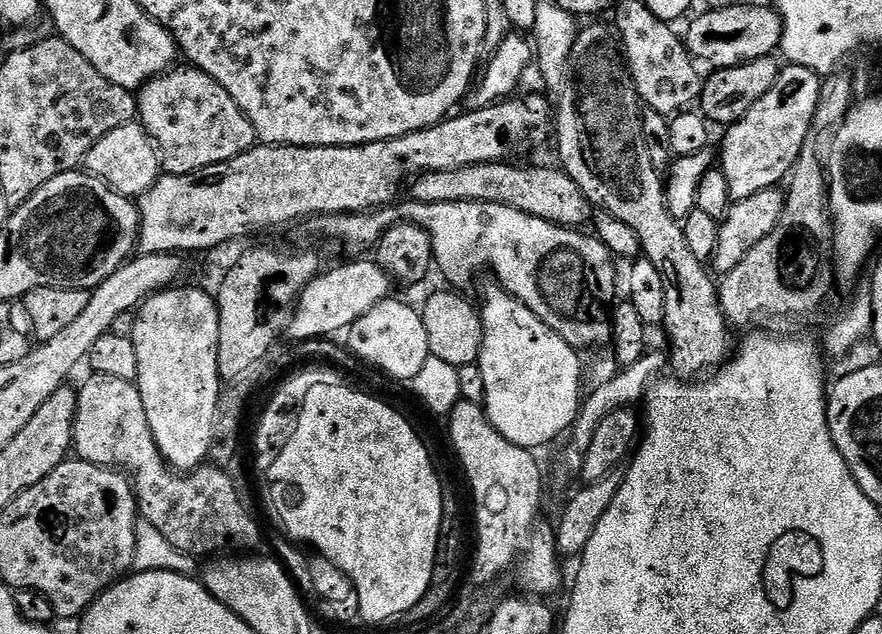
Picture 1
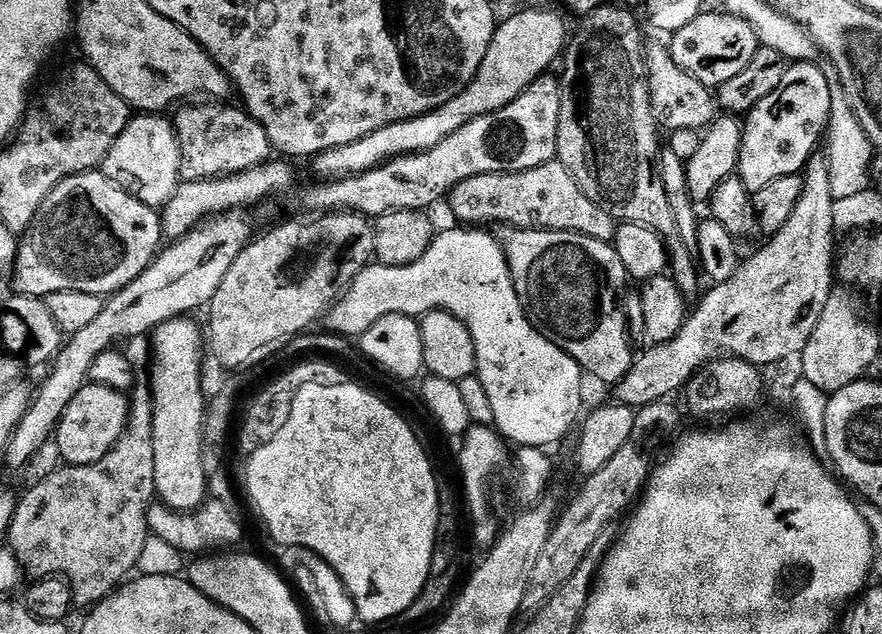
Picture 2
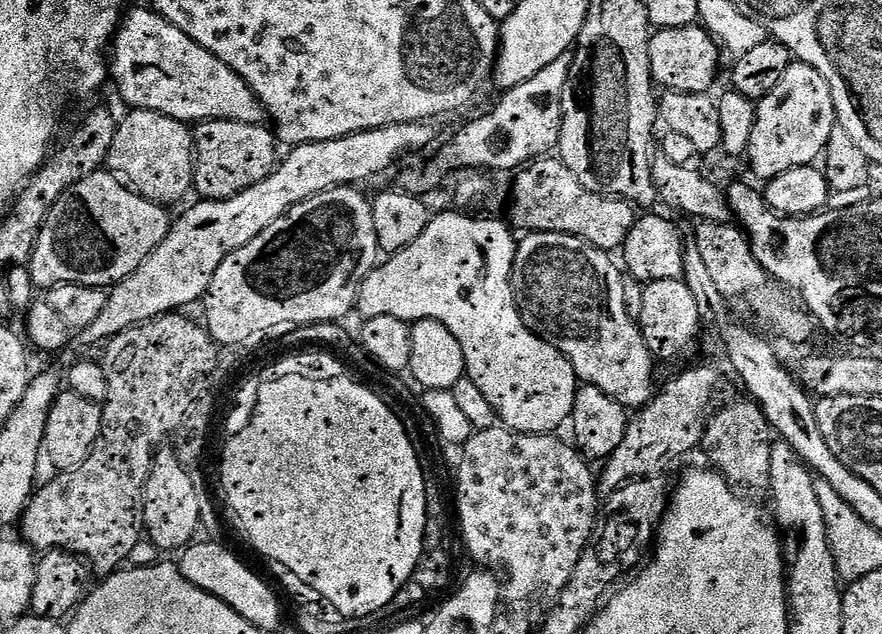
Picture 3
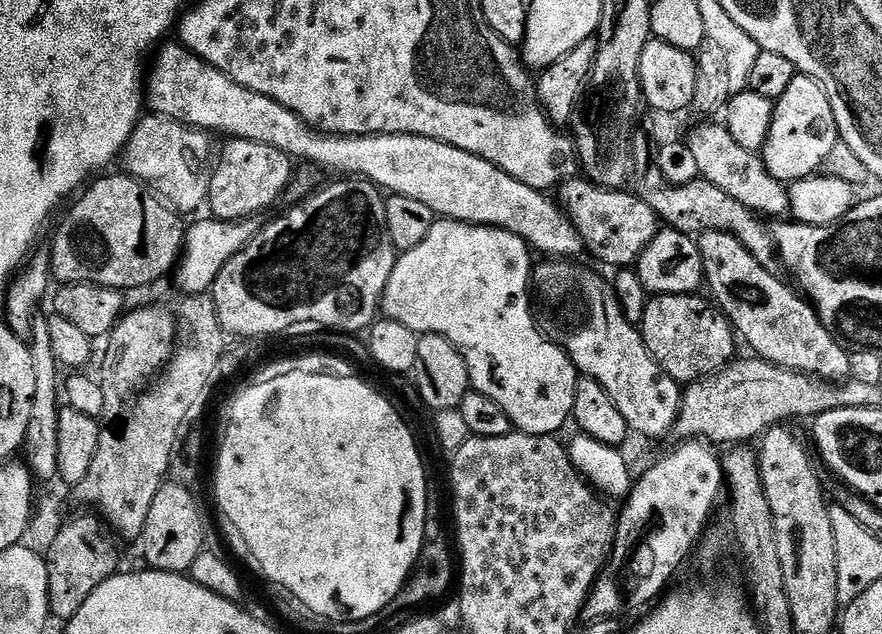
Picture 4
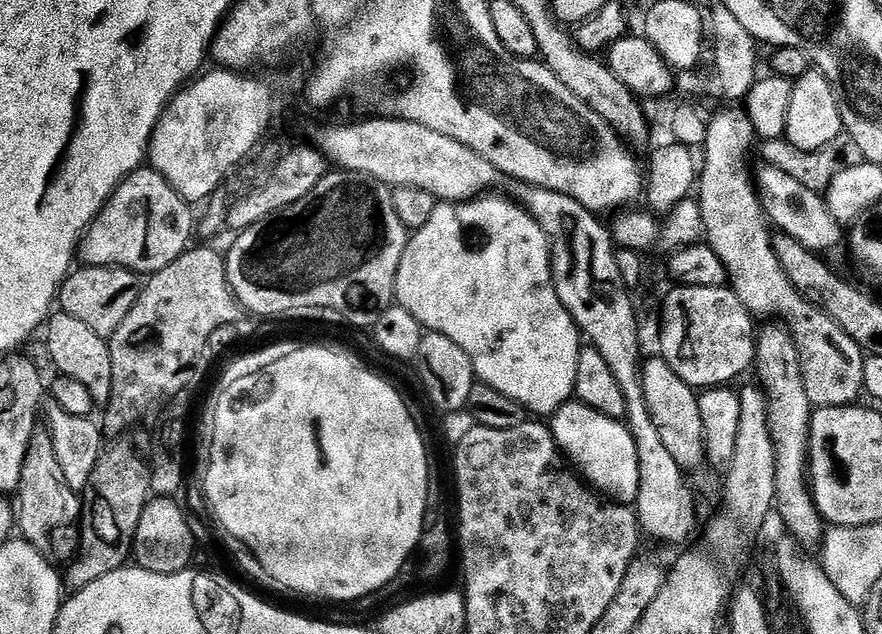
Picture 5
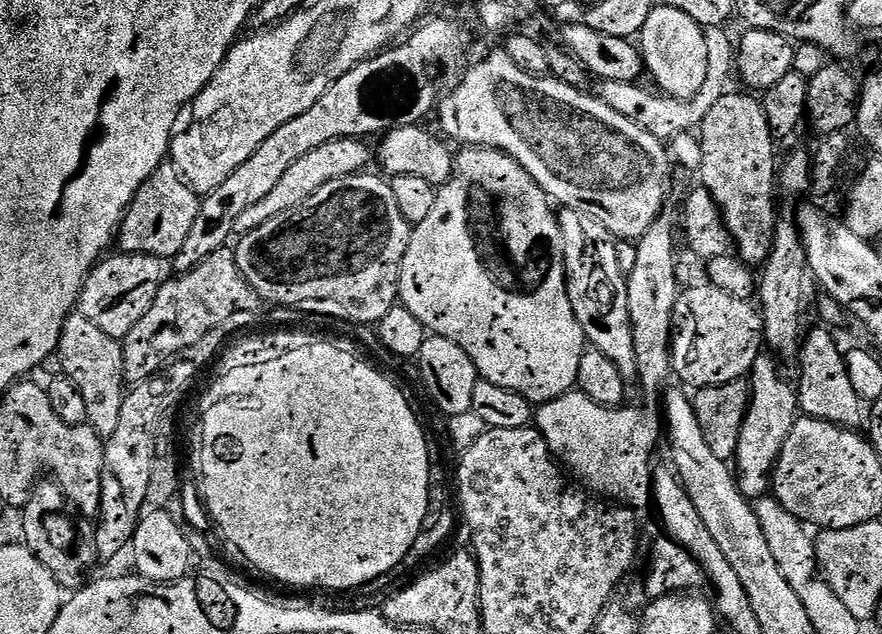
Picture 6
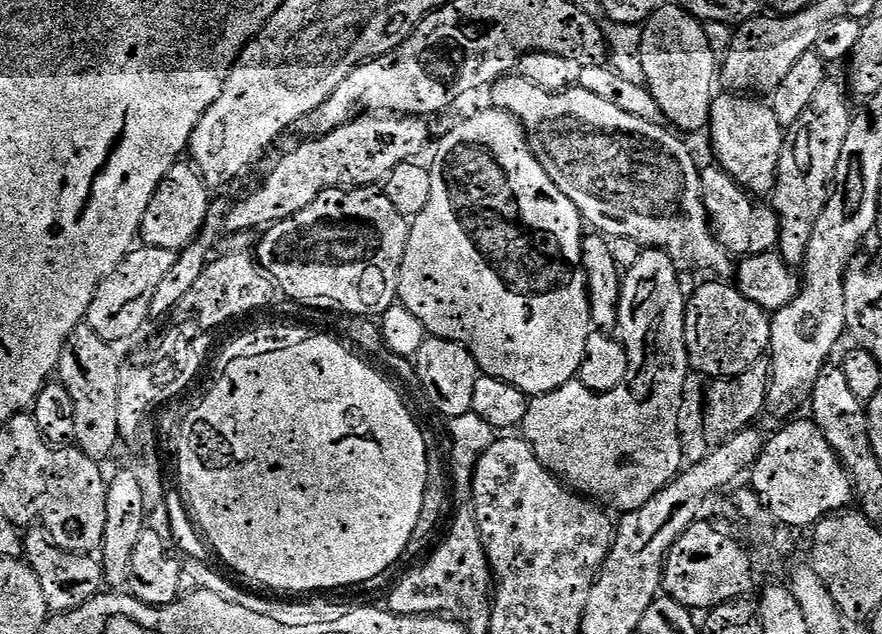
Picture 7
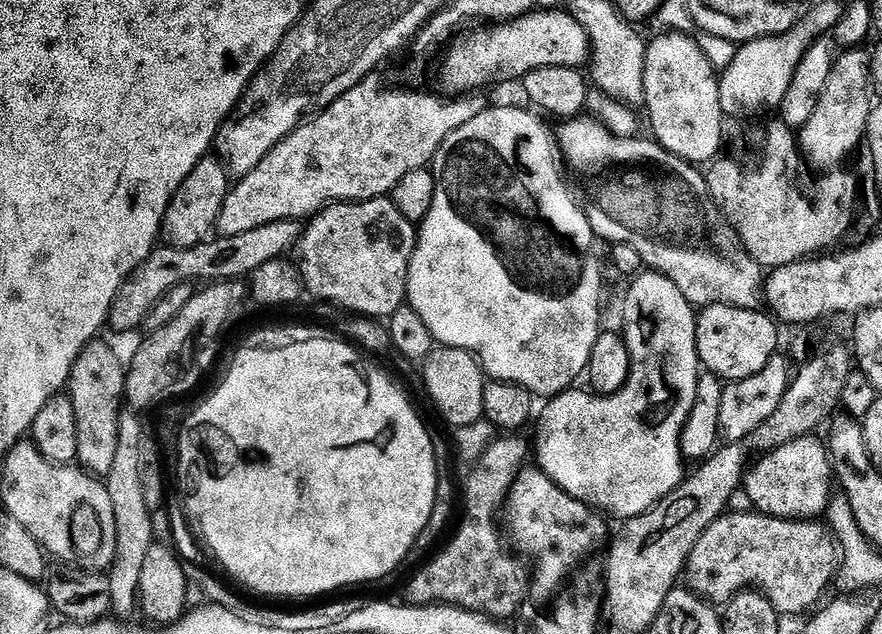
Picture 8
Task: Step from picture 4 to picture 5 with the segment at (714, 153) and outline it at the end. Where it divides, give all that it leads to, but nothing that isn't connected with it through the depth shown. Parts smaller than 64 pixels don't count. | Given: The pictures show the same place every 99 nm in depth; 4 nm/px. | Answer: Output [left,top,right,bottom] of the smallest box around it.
[754,164,844,254]

